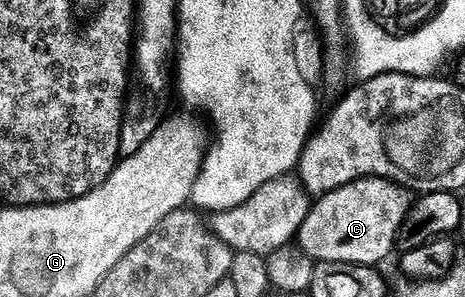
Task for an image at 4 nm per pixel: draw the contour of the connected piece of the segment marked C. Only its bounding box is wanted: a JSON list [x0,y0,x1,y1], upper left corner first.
[295,176,415,265]

